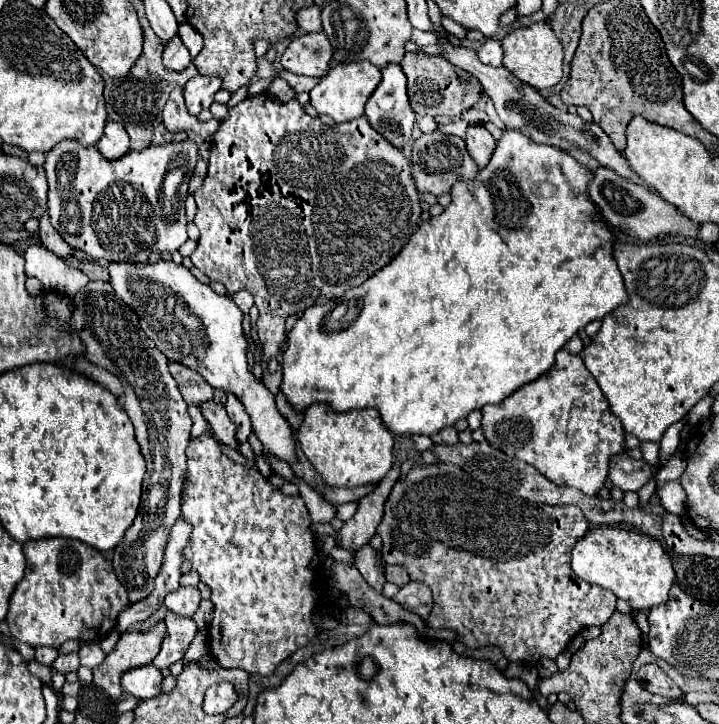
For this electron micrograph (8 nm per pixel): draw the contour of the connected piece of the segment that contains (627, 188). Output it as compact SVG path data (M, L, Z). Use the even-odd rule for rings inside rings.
M597 168L593 182L589 184L589 196L591 200L605 212L607 222L621 230L623 234L631 238L639 238L641 242L651 242L653 238L661 236L683 236L683 238L699 238L699 224L689 220L681 210L677 210L673 204L665 202L661 196L653 194L649 188L637 186L623 176L617 176L609 168ZM605 188L611 188L611 198L603 194Z

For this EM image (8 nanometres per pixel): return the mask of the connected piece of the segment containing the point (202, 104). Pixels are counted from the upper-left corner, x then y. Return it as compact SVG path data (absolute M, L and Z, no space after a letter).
M195 76L185 84L185 104L187 110L197 116L201 110L207 110L213 104L213 98L221 90L221 78L217 76Z

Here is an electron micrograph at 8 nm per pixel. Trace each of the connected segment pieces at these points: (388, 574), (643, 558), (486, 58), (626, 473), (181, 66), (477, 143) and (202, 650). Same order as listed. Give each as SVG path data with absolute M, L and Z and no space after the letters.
M385 566L385 580L401 588L405 582L409 582L409 574L403 566Z
M595 526L579 538L573 548L571 568L581 580L611 590L617 598L627 600L633 610L649 610L665 604L669 588L675 582L671 558L659 540L617 526Z
M485 38L485 42L481 44L481 50L477 52L479 60L489 64L489 66L501 66L503 60L503 48L499 44L499 40L495 38Z
M627 454L615 456L609 468L609 480L623 492L639 492L655 474L659 466L645 464L643 460L631 460Z
M179 34L173 36L173 40L169 40L169 44L165 44L163 62L165 62L165 68L169 68L173 72L183 72L189 66L189 62L191 62L189 50L185 48Z
M483 124L479 126L469 126L467 128L467 150L471 154L471 158L477 162L479 168L485 168L485 164L491 160L491 154L495 150L495 138L487 132L487 128Z
M207 630L199 631L191 642L183 660L185 662L191 662L199 660L205 653L208 653L209 649L209 637Z

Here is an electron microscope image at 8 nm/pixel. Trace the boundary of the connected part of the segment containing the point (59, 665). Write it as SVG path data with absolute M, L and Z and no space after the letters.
M71 652L71 654L61 654L57 658L57 662L53 662L53 668L61 674L67 674L67 672L73 672L79 668L79 658L77 658L77 652Z

